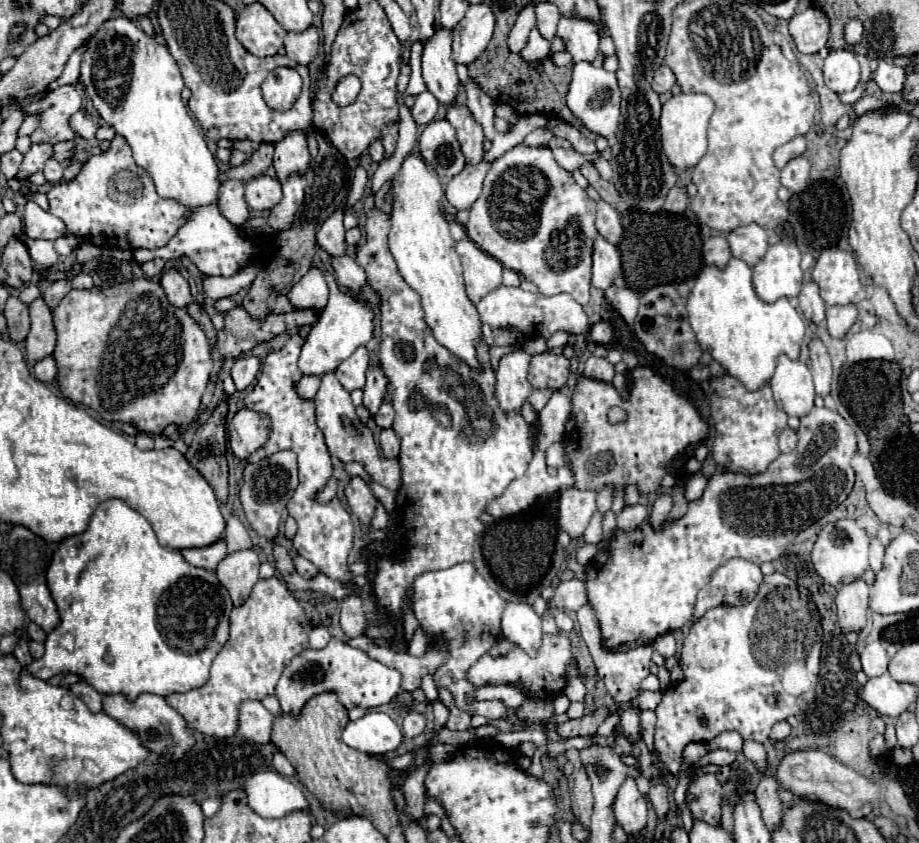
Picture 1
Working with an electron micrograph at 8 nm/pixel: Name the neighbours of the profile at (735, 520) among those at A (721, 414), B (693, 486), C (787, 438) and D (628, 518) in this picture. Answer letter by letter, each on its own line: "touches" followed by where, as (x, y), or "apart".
A: touches (748, 472)
B: touches (702, 492)
C: touches (797, 439)
D: touches (634, 528)

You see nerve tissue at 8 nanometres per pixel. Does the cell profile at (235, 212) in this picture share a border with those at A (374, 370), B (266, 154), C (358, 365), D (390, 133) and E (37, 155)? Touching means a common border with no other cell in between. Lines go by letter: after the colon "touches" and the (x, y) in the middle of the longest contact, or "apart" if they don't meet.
A: apart
B: touches (235, 179)
C: apart
D: apart
E: apart

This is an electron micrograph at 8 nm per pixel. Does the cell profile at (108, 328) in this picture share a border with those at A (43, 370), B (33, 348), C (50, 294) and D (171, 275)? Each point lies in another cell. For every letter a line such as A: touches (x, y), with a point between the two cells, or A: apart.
A: touches (55, 366)
B: touches (56, 332)
C: touches (62, 298)
D: touches (167, 297)

